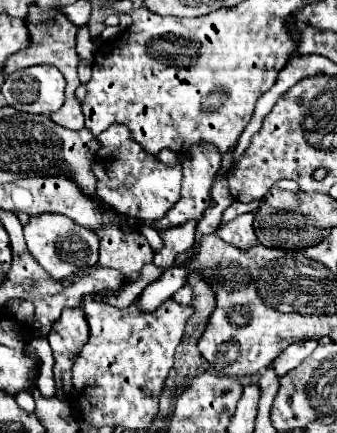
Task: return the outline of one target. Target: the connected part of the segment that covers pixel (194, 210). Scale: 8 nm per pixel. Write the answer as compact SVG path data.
M200 141L196 145L190 147L187 155L180 155L180 161L182 164L182 189L180 189L180 199L178 203L166 213L166 217L162 221L154 221L154 229L162 231L162 229L168 229L168 227L174 227L174 225L182 225L184 221L190 221L190 219L202 219L208 203L210 203L210 189L214 185L214 177L220 169L220 153L218 153L218 147L214 143L206 143L206 141Z

